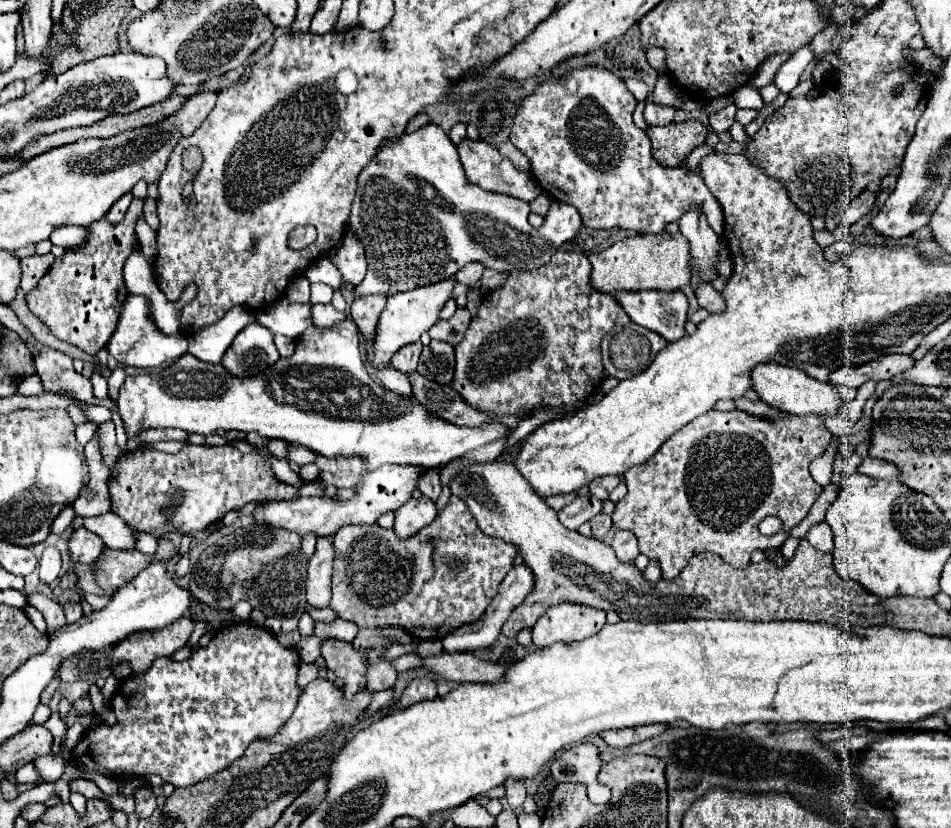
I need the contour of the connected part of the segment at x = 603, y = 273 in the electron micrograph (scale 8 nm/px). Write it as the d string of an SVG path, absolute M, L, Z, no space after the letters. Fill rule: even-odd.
M680 233L636 235L614 243L600 253L586 253L592 263L594 289L614 295L616 291L644 291L644 289L682 289L690 285L692 253L686 238Z

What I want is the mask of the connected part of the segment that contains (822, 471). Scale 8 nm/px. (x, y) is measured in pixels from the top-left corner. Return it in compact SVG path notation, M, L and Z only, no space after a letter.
M834 437L828 445L828 451L824 455L820 455L812 465L810 465L810 473L812 477L822 485L826 487L830 483L830 475L832 475L832 461L834 461L834 455L840 447L840 437Z

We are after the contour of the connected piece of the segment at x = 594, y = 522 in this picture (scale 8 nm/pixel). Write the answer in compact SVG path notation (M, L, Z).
M598 513L598 515L594 515L590 519L590 525L592 525L592 535L596 539L602 539L612 529L612 519L608 515L604 515L604 513Z

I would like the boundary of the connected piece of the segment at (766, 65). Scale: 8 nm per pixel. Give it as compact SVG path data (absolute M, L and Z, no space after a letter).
M780 55L768 57L768 59L758 67L758 71L754 73L754 77L752 77L750 83L752 83L756 89L762 89L764 85L772 83L772 81L774 81L774 75L776 75L776 71L778 71L778 67L780 67L786 59L788 59L788 57L780 57Z

